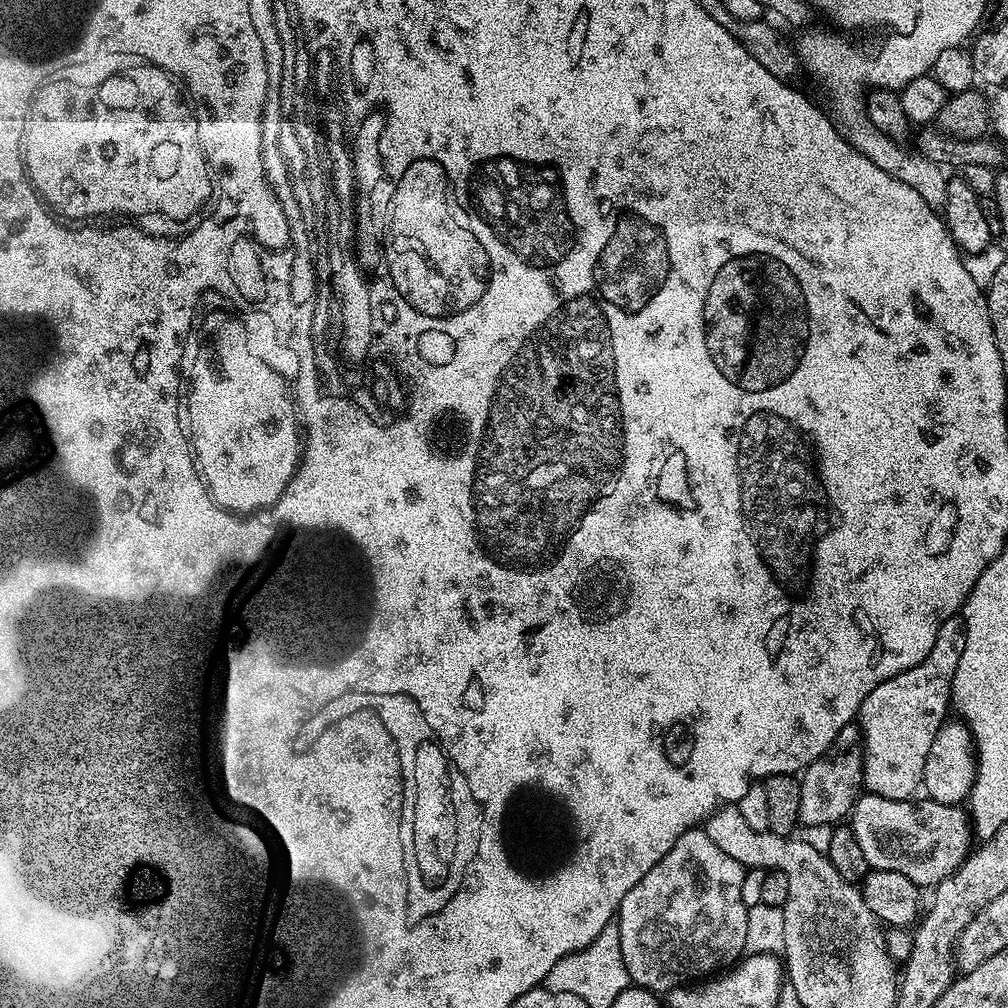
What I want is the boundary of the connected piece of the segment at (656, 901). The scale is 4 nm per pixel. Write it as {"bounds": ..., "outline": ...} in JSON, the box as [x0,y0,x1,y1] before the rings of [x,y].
{"bounds":[617,827,749,994],"outline":[[[703,827],[684,831],[671,850],[626,892],[617,905],[619,945],[629,981],[649,992],[666,994],[673,988],[731,967],[745,953],[749,908],[742,902],[742,880],[746,872],[745,863],[737,856],[723,853]]]}

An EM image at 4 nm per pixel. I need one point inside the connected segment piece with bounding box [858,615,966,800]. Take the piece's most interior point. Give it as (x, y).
(898, 719)

